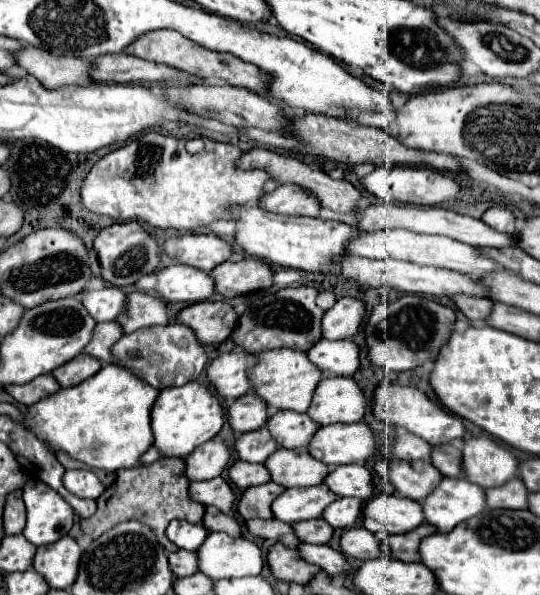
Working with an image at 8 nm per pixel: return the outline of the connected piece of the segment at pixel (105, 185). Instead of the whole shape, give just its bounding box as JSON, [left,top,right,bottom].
[81,133,271,229]

